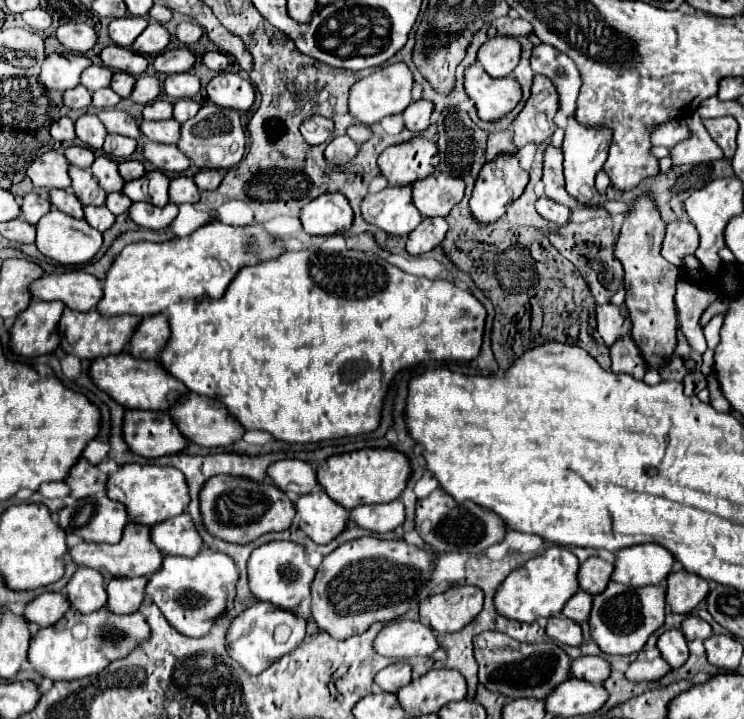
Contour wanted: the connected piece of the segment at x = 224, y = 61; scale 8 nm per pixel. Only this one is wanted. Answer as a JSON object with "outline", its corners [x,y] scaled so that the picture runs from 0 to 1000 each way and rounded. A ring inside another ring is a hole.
{"outline":[[[274,72],[269,83],[272,83],[272,89],[274,89],[277,95],[290,97],[290,100],[304,97],[304,92],[306,92],[306,81],[304,81],[298,72]]]}

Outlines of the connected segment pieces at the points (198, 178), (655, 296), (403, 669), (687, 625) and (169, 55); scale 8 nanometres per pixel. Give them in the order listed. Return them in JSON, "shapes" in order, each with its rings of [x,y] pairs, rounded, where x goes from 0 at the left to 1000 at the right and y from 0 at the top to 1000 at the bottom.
{"shapes":[[[[269,236],[261,242],[261,253],[269,264],[290,264],[298,253],[298,239],[293,236]]],[[[866,270],[855,275],[841,298],[841,306],[833,317],[831,339],[828,339],[828,359],[839,370],[839,398],[841,398],[841,426],[847,434],[849,448],[849,470],[858,478],[860,490],[866,492],[874,512],[884,515],[887,506],[906,490],[909,481],[909,426],[906,426],[906,398],[911,387],[911,376],[906,367],[890,359],[890,334],[892,320],[879,320],[887,309],[882,281]]],[[[527,924],[516,932],[511,932],[503,943],[503,949],[511,960],[527,962],[527,965],[532,965],[540,954],[551,951],[551,946],[554,946],[554,929],[548,924]]],[[[925,857],[919,865],[917,865],[917,879],[922,885],[922,890],[949,890],[954,882],[957,882],[957,873],[949,862],[938,860],[938,857]]],[[[237,67],[237,70],[223,70],[218,75],[212,75],[207,81],[207,95],[210,100],[220,100],[220,103],[239,103],[239,100],[250,100],[261,92],[263,81],[255,70],[250,67]]]]}

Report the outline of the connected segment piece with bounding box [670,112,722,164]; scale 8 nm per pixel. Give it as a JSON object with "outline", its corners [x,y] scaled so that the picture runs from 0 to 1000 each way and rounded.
{"outline":[[[933,156],[922,164],[922,170],[927,175],[927,192],[922,192],[922,197],[911,197],[911,203],[901,209],[903,228],[944,228],[968,223],[970,209],[944,175],[944,164]]]}

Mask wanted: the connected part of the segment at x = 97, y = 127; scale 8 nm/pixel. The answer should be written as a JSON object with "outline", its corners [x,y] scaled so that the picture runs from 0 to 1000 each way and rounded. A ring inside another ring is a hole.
{"outline":[[[113,159],[113,161],[108,161],[99,170],[99,181],[102,181],[102,192],[108,192],[124,209],[134,209],[140,192],[145,186],[129,159]]]}

